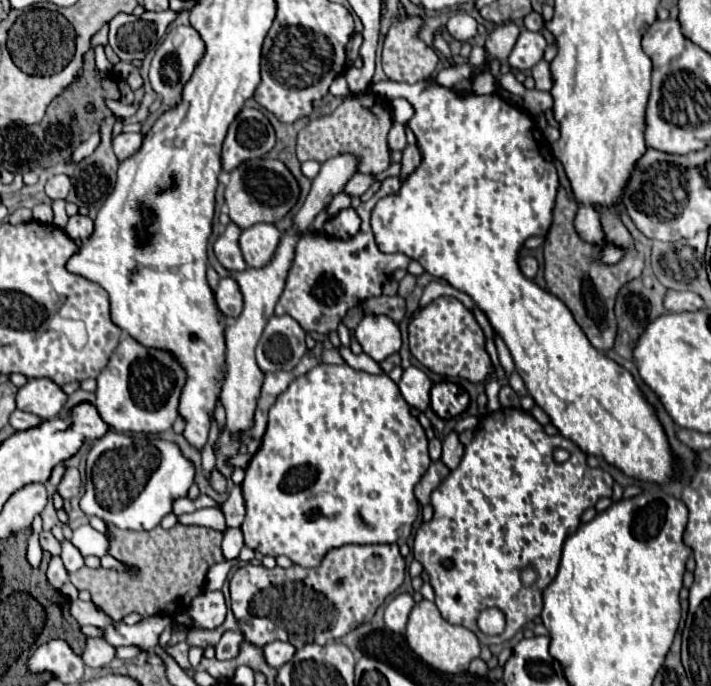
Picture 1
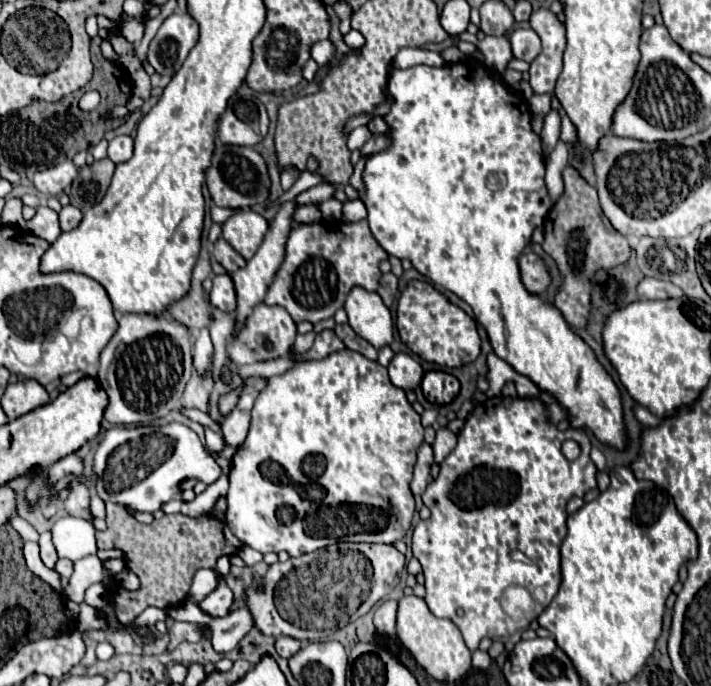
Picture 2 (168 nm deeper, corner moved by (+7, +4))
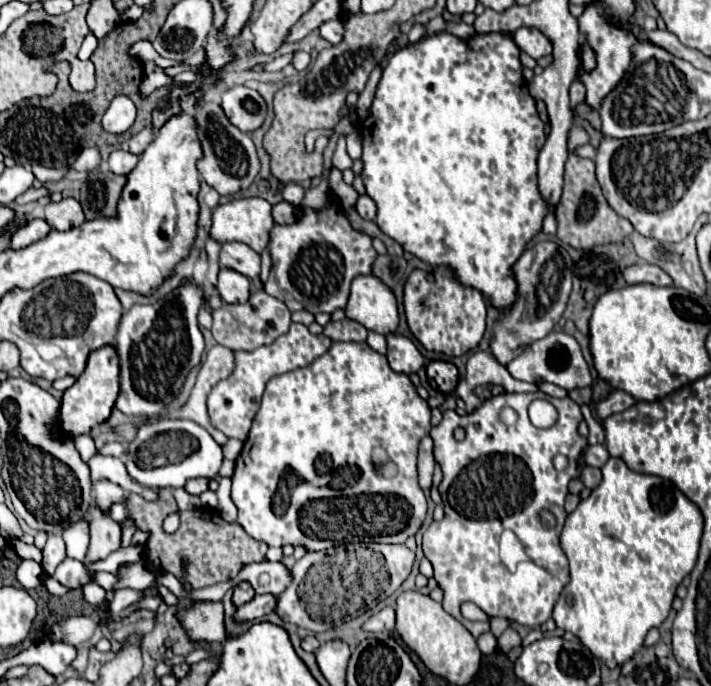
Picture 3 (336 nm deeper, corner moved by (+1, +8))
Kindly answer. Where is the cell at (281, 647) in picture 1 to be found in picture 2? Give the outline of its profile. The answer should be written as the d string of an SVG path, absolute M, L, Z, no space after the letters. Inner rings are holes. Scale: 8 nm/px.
M280 637L280 639L276 641L276 651L278 651L282 657L290 659L294 653L300 651L300 641L298 641L298 639L292 639L292 637Z

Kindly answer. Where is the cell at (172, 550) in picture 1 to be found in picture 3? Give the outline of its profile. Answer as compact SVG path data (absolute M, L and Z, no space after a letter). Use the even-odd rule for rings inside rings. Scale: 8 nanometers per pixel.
M160 489L158 495L160 499L156 503L144 501L136 493L130 493L126 499L126 519L132 519L136 529L150 535L146 541L146 561L154 571L168 571L182 585L190 583L192 589L204 589L234 579L248 563L264 561L268 547L262 541L248 537L240 525L228 523L222 517L220 523L214 523L204 515L202 509L180 511L172 497L172 489ZM172 513L180 515L180 527L174 533L166 533L162 525Z

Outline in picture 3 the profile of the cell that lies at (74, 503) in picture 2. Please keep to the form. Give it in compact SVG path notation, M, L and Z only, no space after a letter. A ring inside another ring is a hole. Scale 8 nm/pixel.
M96 501L90 503L90 509L86 511L86 521L90 523L90 549L86 561L102 559L120 547L120 539L122 539L120 525L112 521L96 505Z

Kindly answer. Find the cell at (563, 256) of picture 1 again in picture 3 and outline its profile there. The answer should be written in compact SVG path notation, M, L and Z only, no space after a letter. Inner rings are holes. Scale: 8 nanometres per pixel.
M574 125L574 129L570 131L568 137L568 149L570 149L570 157L566 161L566 173L564 173L564 193L560 203L556 205L556 221L558 221L558 241L566 243L574 249L590 249L594 245L608 245L614 241L624 241L626 237L630 237L630 233L634 231L634 227L630 225L630 221L618 217L610 205L606 203L600 185L594 177L594 161L592 159L582 159L576 157L572 151L578 145L588 143L588 135L580 125Z

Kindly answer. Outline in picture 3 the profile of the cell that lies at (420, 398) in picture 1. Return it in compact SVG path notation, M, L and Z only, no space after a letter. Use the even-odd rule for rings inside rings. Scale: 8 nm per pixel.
M392 333L386 337L386 341L388 341L386 357L388 357L390 367L396 373L404 373L404 375L418 373L426 365L422 353L416 349L416 345L410 339L406 339L398 333Z

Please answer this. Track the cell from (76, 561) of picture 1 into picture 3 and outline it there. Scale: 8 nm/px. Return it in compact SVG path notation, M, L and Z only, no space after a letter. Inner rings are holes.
M66 557L66 559L58 565L58 569L54 571L54 577L56 577L62 585L66 585L66 587L70 587L70 589L78 589L78 587L82 587L82 585L86 585L86 583L90 581L90 575L88 575L84 563L82 563L82 561L74 561L74 559L70 559L70 557Z

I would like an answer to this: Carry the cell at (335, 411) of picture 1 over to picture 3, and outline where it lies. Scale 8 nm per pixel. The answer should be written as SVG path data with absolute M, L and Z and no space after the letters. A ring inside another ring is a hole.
M334 343L328 353L318 357L314 363L294 369L288 373L282 373L278 377L272 377L266 383L266 391L260 403L260 409L252 421L250 435L236 459L236 469L232 475L232 501L238 507L238 525L244 527L244 531L254 537L256 541L264 541L268 547L282 547L282 545L302 545L306 551L320 551L334 545L350 543L350 541L362 541L362 543L404 543L410 535L416 535L416 531L422 527L426 517L426 497L418 485L418 473L416 473L416 457L418 457L418 443L422 437L430 433L430 407L420 395L416 393L416 387L408 379L408 375L394 373L388 365L388 359L380 353L376 353L368 343ZM292 477L300 477L300 483L292 489Z

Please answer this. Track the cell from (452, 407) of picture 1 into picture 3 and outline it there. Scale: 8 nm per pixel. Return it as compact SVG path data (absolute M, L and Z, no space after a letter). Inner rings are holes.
M430 361L428 367L428 381L432 383L432 387L436 387L442 393L450 393L456 389L458 385L458 369L454 363L446 363L446 361Z

